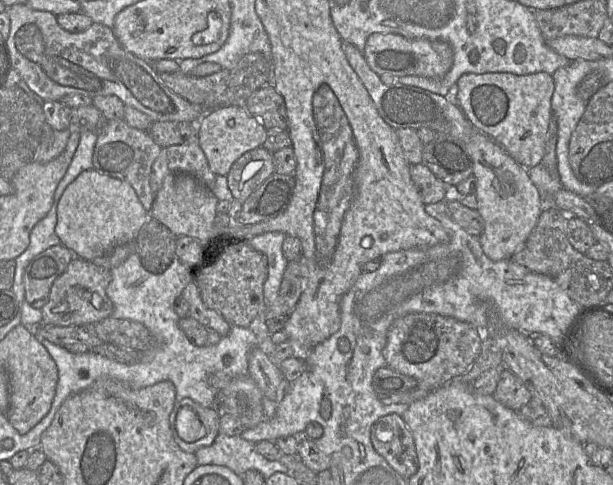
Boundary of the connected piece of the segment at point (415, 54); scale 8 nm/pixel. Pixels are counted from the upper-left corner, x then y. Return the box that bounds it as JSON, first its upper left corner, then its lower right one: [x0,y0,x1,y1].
[363,33,453,79]

